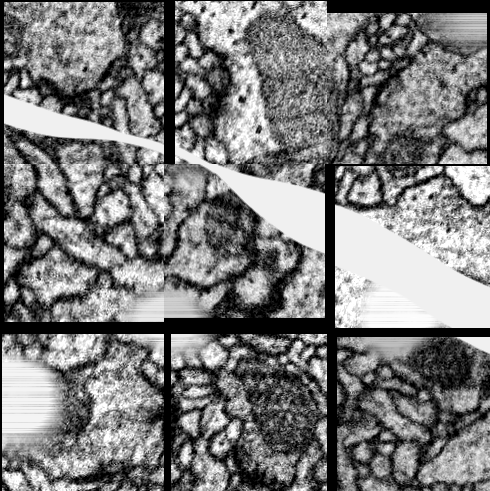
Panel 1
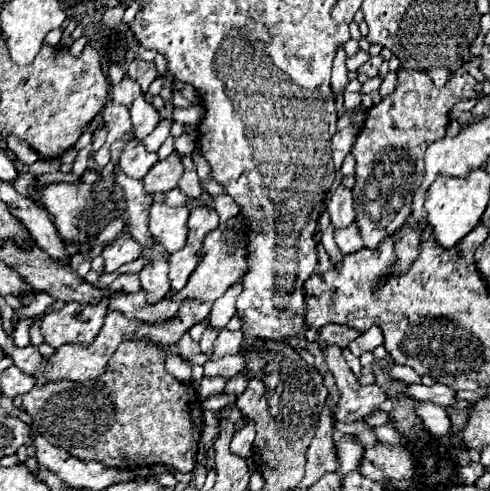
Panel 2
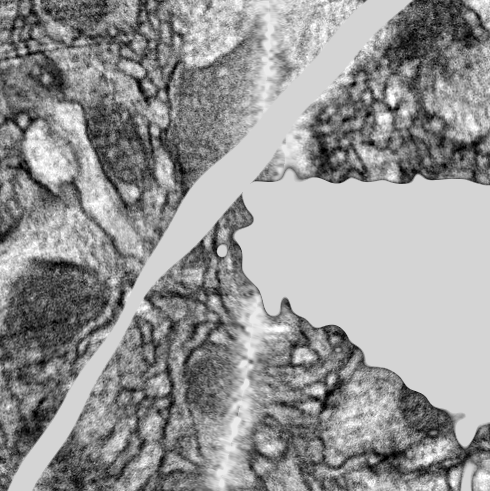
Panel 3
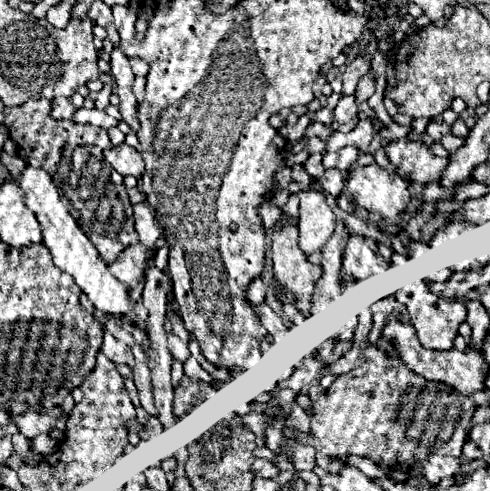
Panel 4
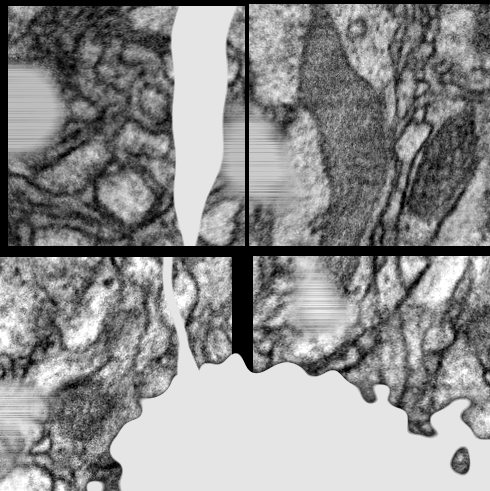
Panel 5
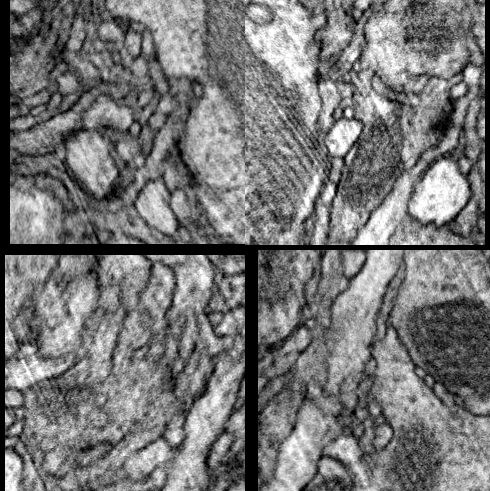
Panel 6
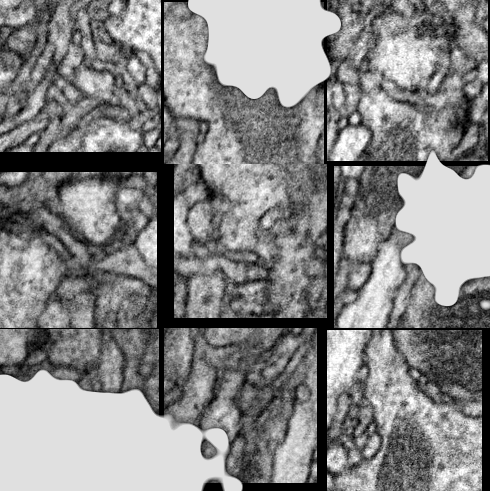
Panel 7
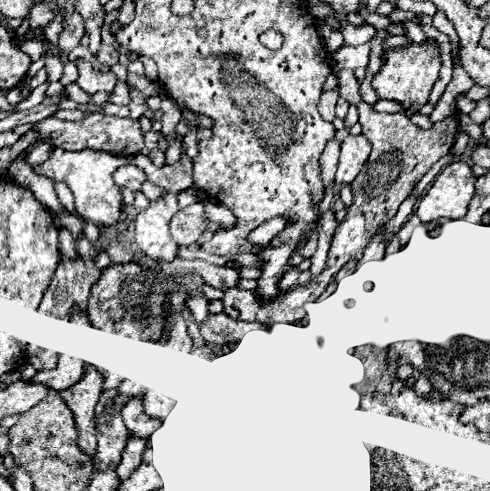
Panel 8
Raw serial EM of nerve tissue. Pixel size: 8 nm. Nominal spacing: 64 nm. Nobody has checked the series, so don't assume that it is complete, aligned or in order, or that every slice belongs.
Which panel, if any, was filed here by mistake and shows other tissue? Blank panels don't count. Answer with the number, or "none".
none

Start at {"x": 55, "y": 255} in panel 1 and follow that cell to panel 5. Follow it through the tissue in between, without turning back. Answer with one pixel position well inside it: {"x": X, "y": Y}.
{"x": 79, "y": 332}

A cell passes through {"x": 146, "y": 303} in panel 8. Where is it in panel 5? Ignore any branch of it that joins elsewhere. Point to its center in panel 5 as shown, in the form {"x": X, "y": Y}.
{"x": 141, "y": 269}

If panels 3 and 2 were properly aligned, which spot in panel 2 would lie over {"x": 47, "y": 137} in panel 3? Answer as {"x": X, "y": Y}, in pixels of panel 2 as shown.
{"x": 468, "y": 181}

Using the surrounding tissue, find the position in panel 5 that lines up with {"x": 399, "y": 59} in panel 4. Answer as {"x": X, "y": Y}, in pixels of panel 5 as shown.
{"x": 73, "y": 64}

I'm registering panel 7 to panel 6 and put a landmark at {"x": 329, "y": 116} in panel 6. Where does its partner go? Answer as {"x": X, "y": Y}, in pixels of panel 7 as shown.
{"x": 334, "y": 124}

